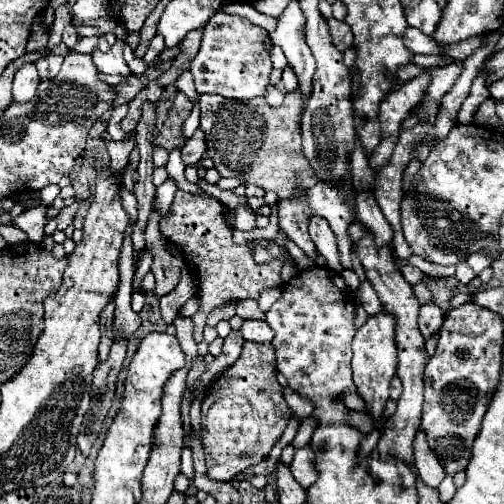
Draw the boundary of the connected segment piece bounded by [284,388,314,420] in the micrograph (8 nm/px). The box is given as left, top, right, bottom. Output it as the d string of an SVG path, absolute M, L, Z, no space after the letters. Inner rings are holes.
M284 388L284 398L286 398L292 414L294 414L296 418L300 418L300 420L302 420L302 418L308 418L308 416L312 414L312 410L314 410L314 404L312 404L310 400L298 396L292 388Z

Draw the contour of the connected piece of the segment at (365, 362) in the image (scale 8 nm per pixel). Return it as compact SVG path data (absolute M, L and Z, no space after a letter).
M378 312L374 316L368 316L366 324L360 326L354 334L352 340L352 374L354 374L354 384L358 394L366 400L366 412L370 412L376 418L376 426L382 428L380 416L388 400L388 390L390 390L390 380L396 374L396 364L398 364L398 350L394 344L394 316L390 312Z

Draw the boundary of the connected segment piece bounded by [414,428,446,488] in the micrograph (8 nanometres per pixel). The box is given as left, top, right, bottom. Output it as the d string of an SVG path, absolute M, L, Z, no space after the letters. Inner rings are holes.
M422 428L418 430L418 434L414 438L414 462L416 462L418 474L424 480L424 484L436 488L444 480L446 472L444 472L442 464L436 460L436 456L430 452L430 448L426 444L426 434L422 432Z

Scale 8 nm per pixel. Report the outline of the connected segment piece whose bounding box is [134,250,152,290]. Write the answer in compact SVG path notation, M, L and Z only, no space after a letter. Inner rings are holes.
M146 250L146 254L138 260L138 270L134 274L134 278L138 278L138 284L134 284L134 290L142 290L142 280L144 280L144 274L150 270L152 266L152 254L150 250Z

